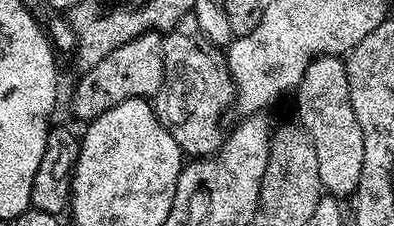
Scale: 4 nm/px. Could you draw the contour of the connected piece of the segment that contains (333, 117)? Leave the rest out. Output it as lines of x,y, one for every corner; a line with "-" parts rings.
338,55
315,57
308,63
300,83
296,87
298,93
297,124
306,130
312,139
312,147
316,149
316,164
320,170
320,183
329,196
339,199
353,198
358,192
360,171
364,171
364,135
360,135
360,123
356,123
356,115
350,106
348,91
348,71
345,60

